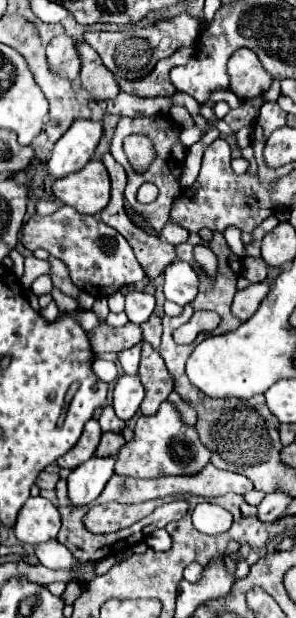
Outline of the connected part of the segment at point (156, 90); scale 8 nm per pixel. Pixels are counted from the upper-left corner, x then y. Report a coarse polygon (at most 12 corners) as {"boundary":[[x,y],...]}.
{"boundary":[[189,50],[157,62],[145,82],[119,82],[135,96],[173,96],[169,80],[175,66],[189,62]]}

